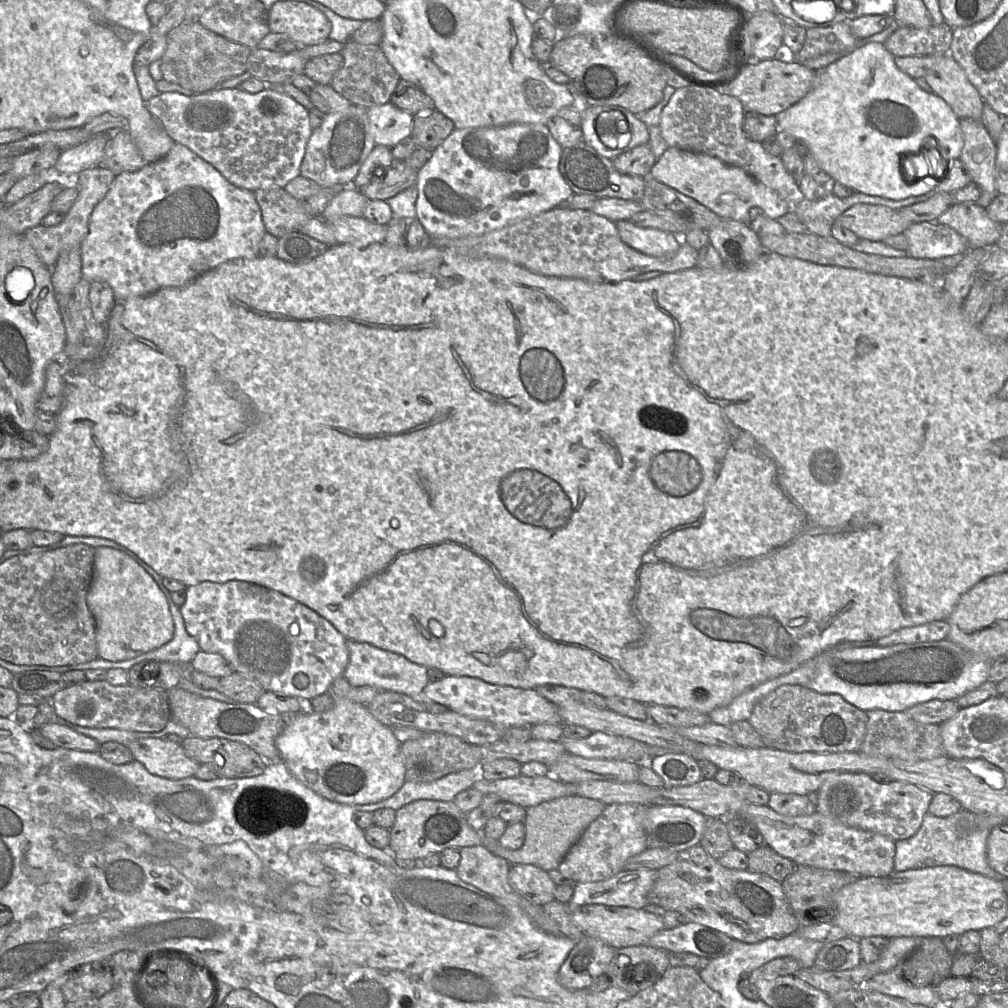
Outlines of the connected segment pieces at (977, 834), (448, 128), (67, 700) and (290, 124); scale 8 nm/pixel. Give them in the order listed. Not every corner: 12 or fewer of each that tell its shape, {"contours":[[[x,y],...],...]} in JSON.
{"contours":[[[929,812],[895,841],[894,871],[956,866],[1007,879],[987,860],[989,827]],[[433,110],[414,116],[411,137],[434,151],[455,129]],[[106,680],[66,686],[58,717],[89,728],[159,732],[168,691]],[[165,92],[175,143],[253,192],[300,175],[309,110],[258,93]]]}

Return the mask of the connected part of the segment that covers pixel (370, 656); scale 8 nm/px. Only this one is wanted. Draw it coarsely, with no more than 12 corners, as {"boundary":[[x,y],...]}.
{"boundary":[[345,640],[352,688],[421,697],[426,667],[369,643]]}

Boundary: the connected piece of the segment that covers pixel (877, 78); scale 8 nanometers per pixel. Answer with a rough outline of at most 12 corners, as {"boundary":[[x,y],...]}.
{"boundary":[[880,42],[815,71],[776,118],[835,182],[902,200],[909,157],[960,119]]}

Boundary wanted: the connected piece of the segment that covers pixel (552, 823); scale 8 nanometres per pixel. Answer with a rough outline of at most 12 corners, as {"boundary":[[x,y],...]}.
{"boundary":[[565,796],[526,808],[525,841],[487,843],[511,865],[557,869],[604,810]]}

